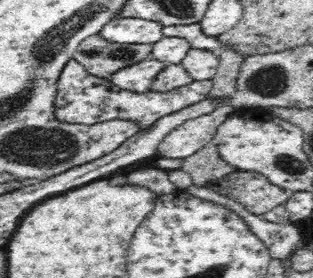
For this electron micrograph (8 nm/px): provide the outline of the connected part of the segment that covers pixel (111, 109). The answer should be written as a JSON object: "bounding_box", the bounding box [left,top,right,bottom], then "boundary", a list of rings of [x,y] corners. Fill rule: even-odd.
{"bounding_box":[55,59,214,129],"boundary":[[[72,59],[64,66],[57,82],[55,115],[60,122],[78,123],[80,126],[124,119],[136,121],[140,129],[147,129],[159,118],[203,101],[214,86],[212,81],[212,79],[194,81],[168,91],[136,92],[116,86],[110,79],[90,75],[84,66],[76,59]]]}

